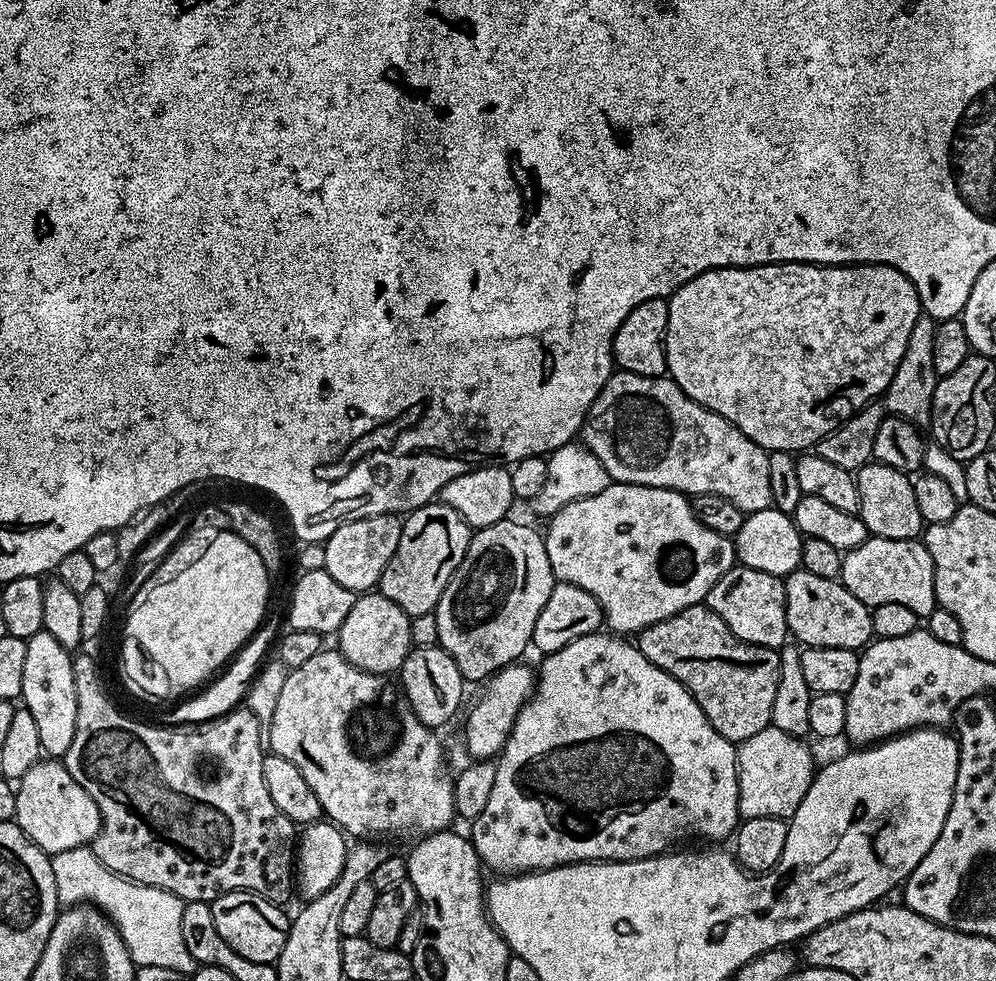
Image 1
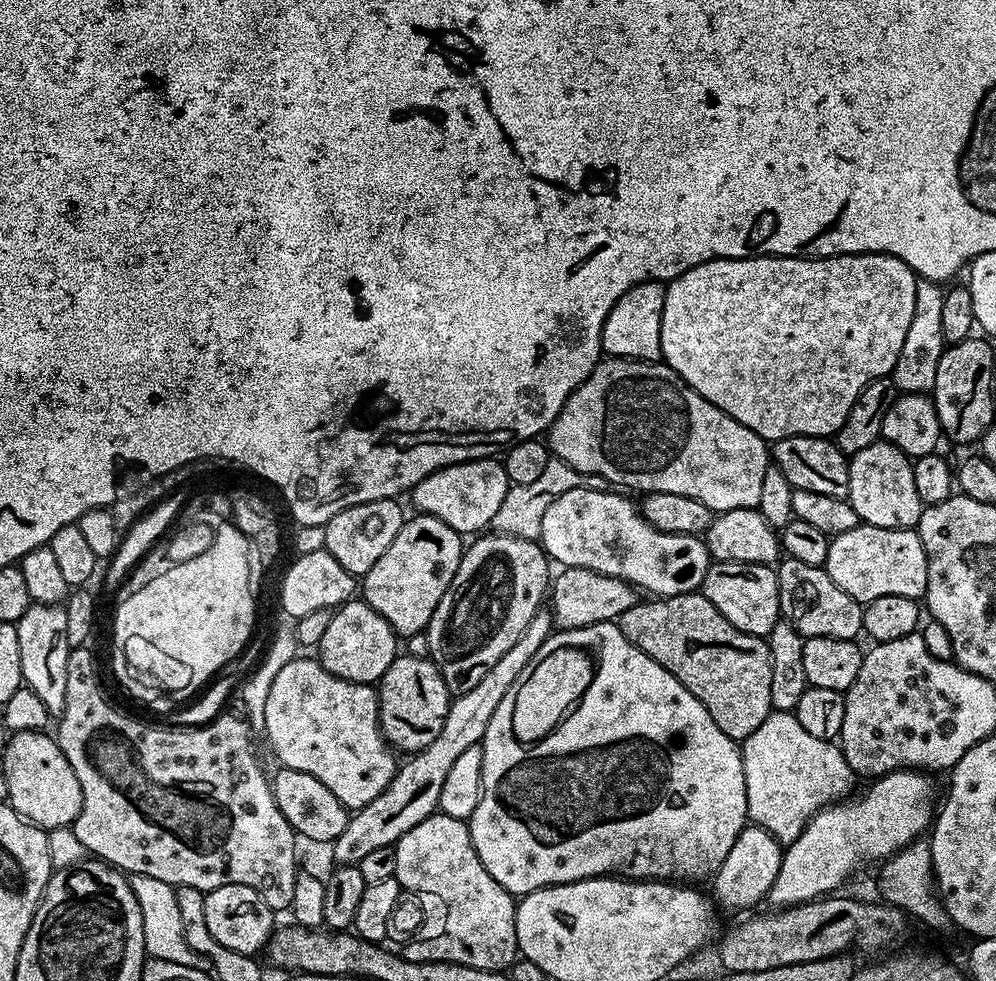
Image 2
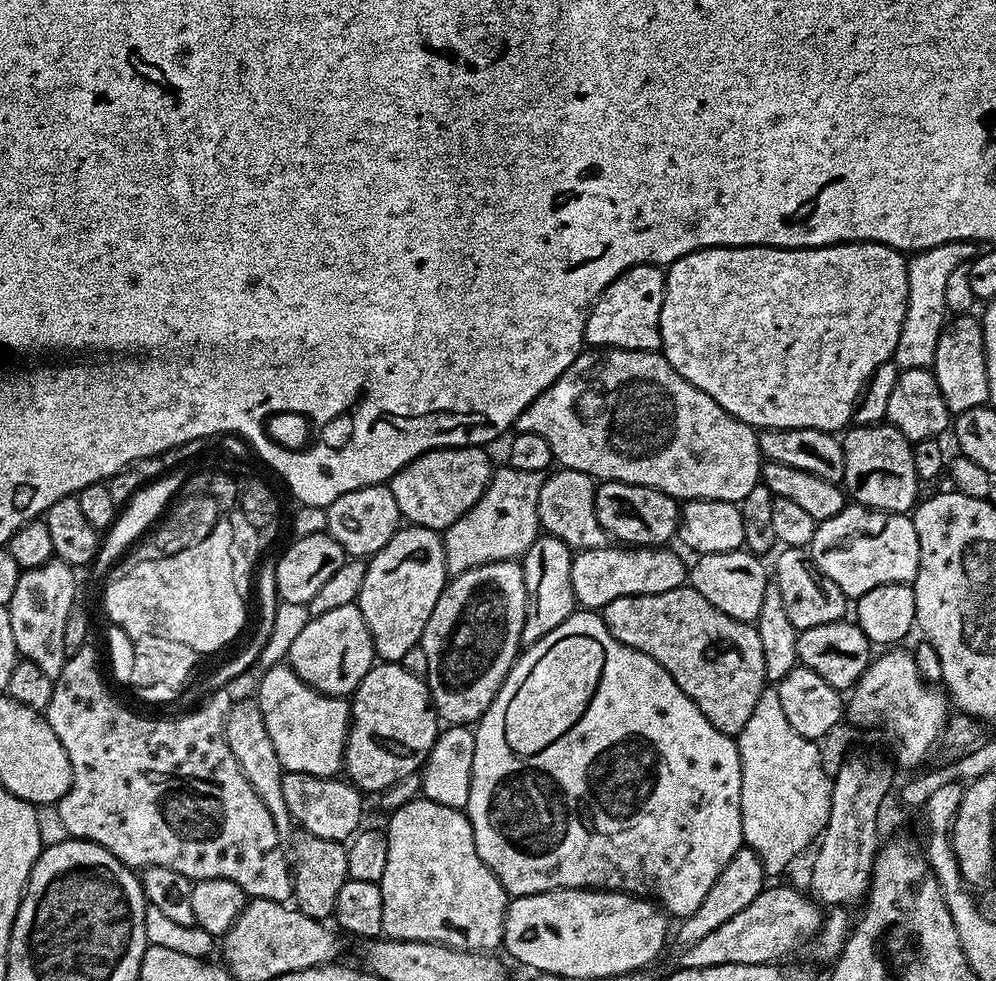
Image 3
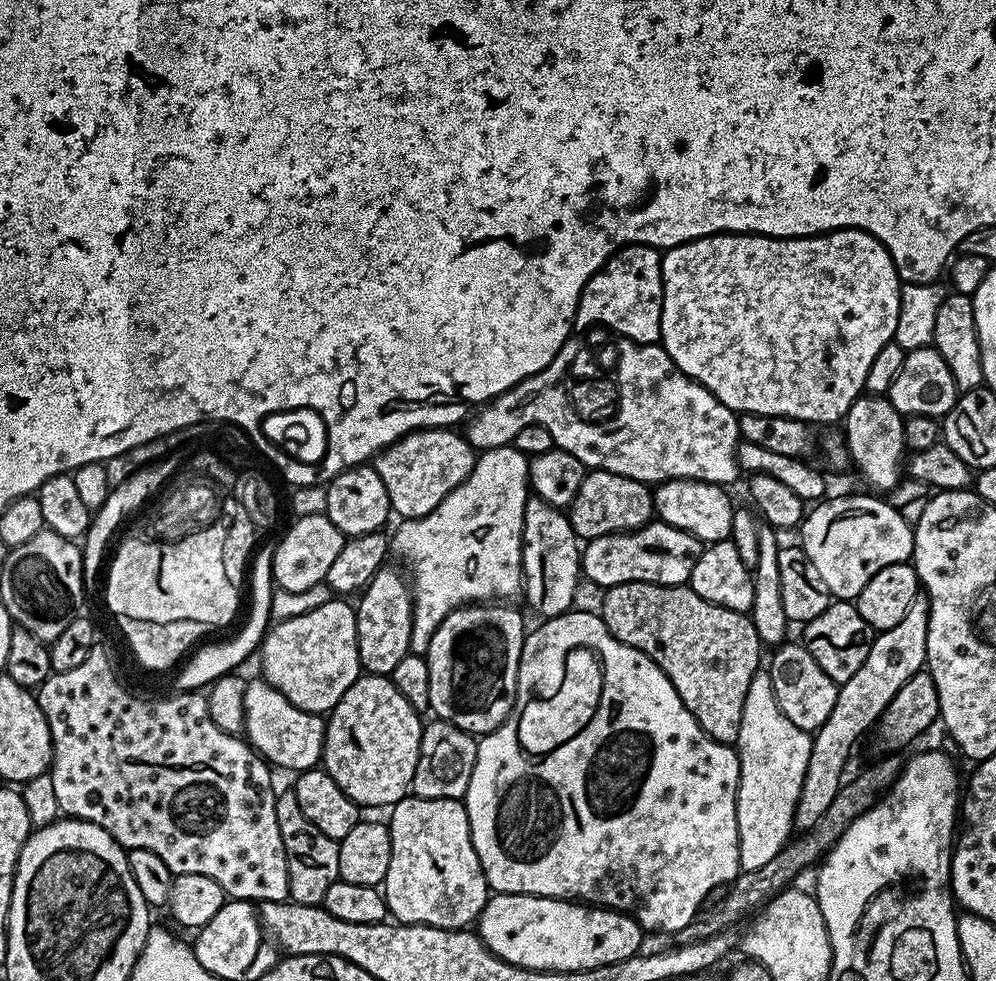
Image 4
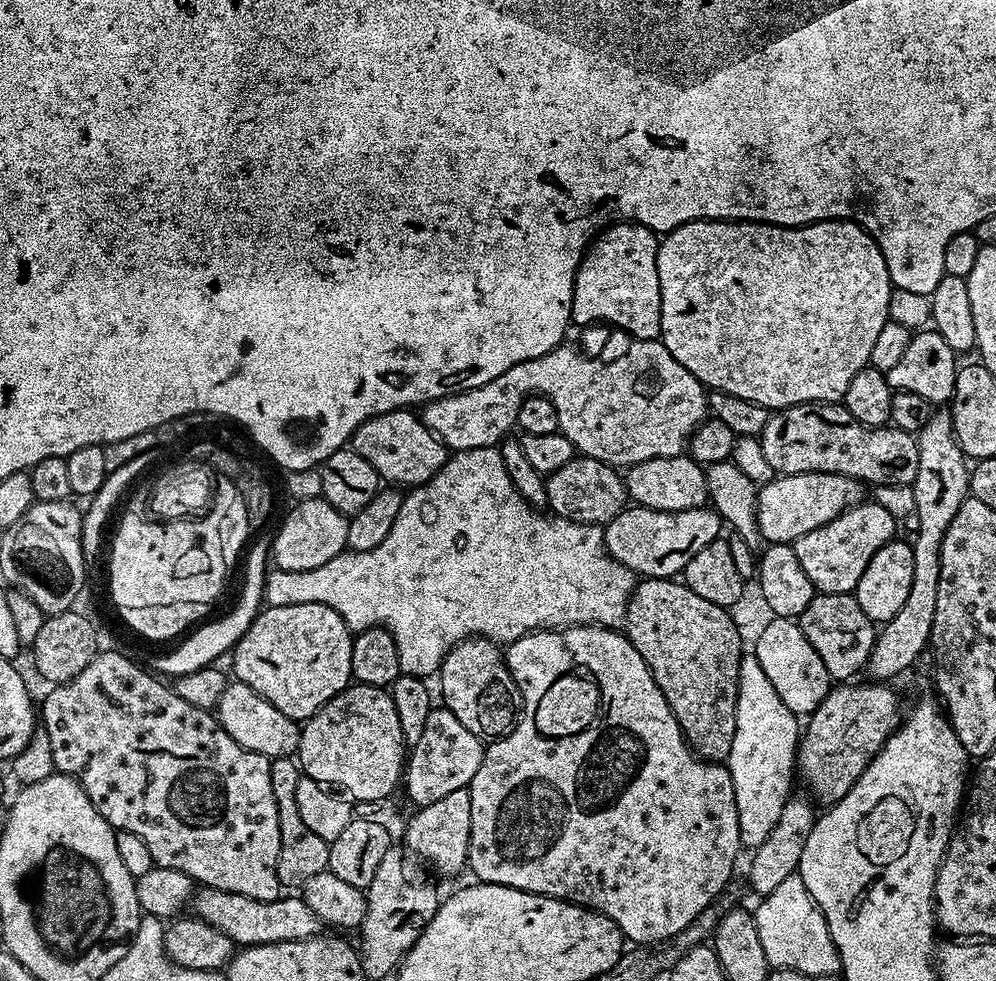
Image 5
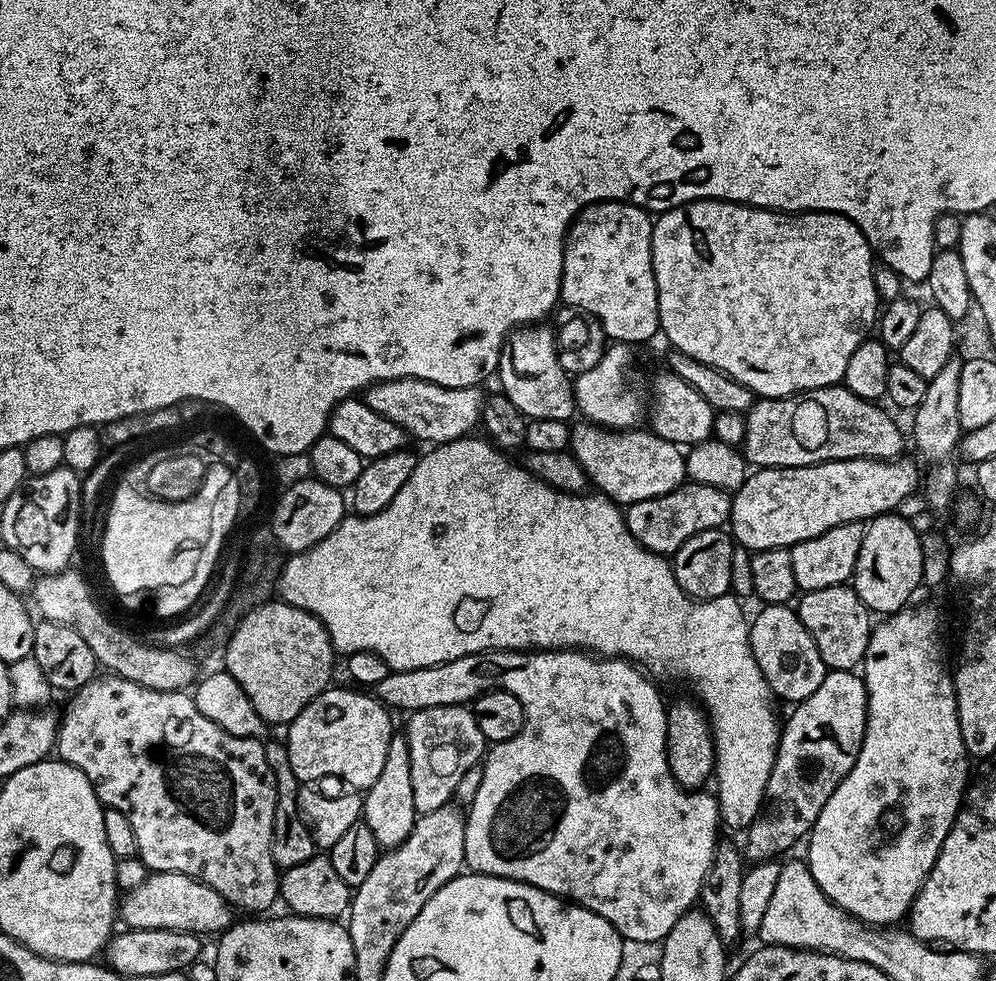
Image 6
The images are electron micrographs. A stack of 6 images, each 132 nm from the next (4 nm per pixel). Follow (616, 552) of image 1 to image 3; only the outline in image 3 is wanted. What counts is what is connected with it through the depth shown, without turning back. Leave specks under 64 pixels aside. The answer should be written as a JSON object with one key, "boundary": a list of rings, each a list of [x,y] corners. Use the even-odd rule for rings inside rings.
{"boundary":[[[557,467],[549,471],[544,478],[544,485],[538,494],[538,518],[540,527],[545,533],[562,542],[566,542],[573,550],[583,550],[586,548],[602,548],[609,543],[610,537],[601,528],[598,522],[598,514],[594,510],[594,498],[596,497],[597,481],[593,477],[587,476],[585,472],[579,472],[573,468]]]}

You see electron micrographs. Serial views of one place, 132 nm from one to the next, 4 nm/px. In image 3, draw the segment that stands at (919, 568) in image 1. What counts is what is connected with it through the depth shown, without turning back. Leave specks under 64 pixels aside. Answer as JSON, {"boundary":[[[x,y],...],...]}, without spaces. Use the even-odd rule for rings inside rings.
{"boundary":[[[852,502],[834,518],[817,523],[810,555],[816,569],[830,578],[845,598],[858,598],[866,590],[874,590],[874,586],[912,584],[918,574],[920,551],[911,515],[879,512]]]}

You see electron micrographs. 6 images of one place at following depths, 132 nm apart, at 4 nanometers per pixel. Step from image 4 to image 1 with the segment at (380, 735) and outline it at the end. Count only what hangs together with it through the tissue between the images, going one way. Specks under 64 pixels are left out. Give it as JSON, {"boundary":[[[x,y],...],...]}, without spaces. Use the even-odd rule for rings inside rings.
{"boundary":[[[439,646],[413,647],[406,662],[400,667],[398,680],[416,717],[433,730],[440,730],[443,724],[450,723],[464,700],[465,678],[458,670],[454,658],[450,658],[450,654],[446,654],[446,650]]]}

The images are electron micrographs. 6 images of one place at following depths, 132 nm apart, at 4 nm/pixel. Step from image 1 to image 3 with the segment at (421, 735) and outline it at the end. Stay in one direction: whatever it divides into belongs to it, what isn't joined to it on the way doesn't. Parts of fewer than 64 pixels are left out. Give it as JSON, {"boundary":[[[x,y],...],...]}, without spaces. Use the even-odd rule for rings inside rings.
{"boundary":[[[284,662],[263,672],[259,680],[260,689],[254,692],[254,698],[260,704],[262,718],[266,718],[266,730],[283,771],[335,777],[344,767],[344,743],[348,741],[350,723],[349,701],[314,690]]]}

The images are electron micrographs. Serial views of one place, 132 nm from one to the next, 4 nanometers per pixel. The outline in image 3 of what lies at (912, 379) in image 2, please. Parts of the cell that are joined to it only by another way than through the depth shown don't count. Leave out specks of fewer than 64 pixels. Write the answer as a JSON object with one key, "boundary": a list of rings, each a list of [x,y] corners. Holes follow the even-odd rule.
{"boundary":[[[955,240],[942,246],[925,248],[908,260],[908,297],[906,298],[906,314],[902,322],[902,330],[898,334],[898,346],[894,350],[892,360],[897,368],[931,369],[934,362],[934,350],[938,350],[938,338],[950,313],[946,306],[946,281],[957,266],[969,263],[978,255],[977,245],[970,240]]]}

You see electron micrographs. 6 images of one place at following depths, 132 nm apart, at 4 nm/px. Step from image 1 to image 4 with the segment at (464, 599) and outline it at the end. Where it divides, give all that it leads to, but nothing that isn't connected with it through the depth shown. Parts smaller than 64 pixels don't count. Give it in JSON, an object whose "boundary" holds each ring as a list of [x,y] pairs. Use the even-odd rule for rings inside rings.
{"boundary":[[[477,602],[454,609],[450,614],[446,614],[446,618],[442,618],[438,630],[434,630],[426,653],[429,666],[429,709],[431,715],[438,720],[448,720],[462,731],[472,733],[473,737],[476,738],[487,737],[495,728],[504,727],[508,722],[508,717],[513,715],[516,706],[516,679],[518,678],[518,666],[520,665],[520,655],[524,645],[526,627],[524,628],[523,614],[518,609],[511,608],[510,605],[511,603],[508,602]]]}

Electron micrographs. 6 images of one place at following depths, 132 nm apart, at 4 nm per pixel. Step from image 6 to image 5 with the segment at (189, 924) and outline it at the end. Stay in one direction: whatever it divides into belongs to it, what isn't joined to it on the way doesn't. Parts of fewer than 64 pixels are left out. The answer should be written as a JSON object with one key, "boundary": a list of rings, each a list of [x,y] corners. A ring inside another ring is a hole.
{"boundary":[[[201,887],[190,901],[191,911],[197,920],[205,920],[210,926],[222,930],[232,939],[233,945],[273,944],[274,942],[294,942],[322,932],[320,919],[306,906],[306,902],[296,894],[281,895],[278,900],[255,900],[246,894],[230,894],[226,890]]]}

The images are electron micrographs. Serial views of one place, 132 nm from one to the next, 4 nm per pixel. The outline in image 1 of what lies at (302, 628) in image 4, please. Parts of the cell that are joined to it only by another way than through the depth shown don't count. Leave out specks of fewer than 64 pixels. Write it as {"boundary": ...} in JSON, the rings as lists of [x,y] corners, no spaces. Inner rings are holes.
{"boundary":[[[379,590],[357,595],[354,606],[350,606],[350,614],[346,614],[346,622],[342,622],[338,633],[338,651],[356,668],[364,672],[376,672],[379,676],[399,673],[400,667],[406,662],[408,653],[414,645],[411,640],[411,619],[390,598],[386,598]]]}

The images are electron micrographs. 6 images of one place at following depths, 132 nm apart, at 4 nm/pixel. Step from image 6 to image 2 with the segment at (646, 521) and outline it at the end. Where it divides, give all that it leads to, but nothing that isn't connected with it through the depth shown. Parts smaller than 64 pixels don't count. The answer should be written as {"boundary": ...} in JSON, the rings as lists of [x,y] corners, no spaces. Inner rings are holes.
{"boundary":[[[564,568],[550,584],[550,611],[557,629],[581,628],[619,621],[622,613],[638,602],[637,589],[625,580],[610,578],[585,568]]]}

